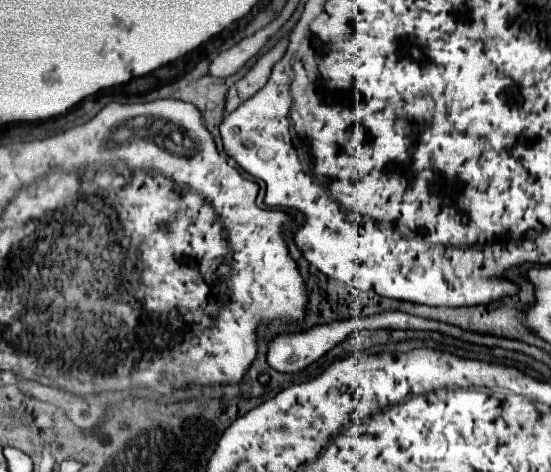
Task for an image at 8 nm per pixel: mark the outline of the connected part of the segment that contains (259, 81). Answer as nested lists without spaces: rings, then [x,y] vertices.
[[[289,32],[267,54],[263,54],[255,62],[255,66],[241,80],[237,80],[229,88],[227,98],[225,98],[225,114],[231,114],[241,102],[245,102],[247,98],[251,98],[257,90],[261,90],[267,84],[271,68],[275,66],[275,62],[279,62],[283,58],[283,54],[287,50],[287,44],[289,44]]]

